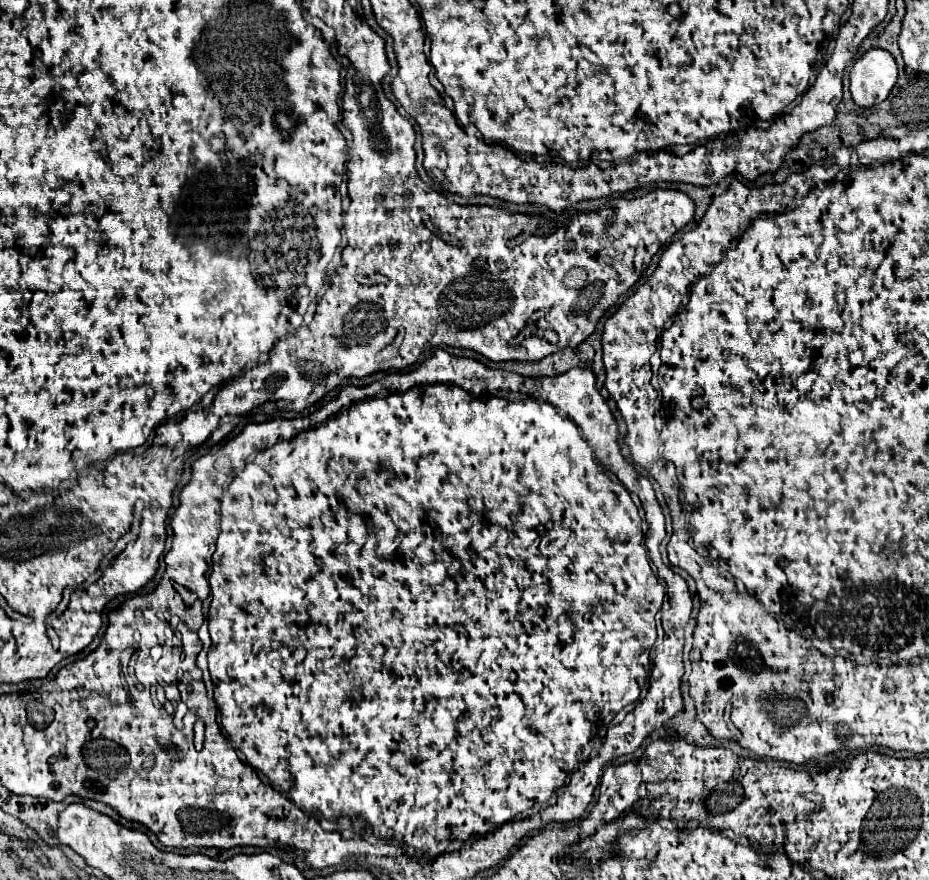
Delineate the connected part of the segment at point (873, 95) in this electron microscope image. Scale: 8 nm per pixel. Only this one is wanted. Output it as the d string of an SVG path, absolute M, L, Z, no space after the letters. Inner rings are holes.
M871 49L851 69L851 95L859 107L873 107L887 99L897 83L897 63L885 49Z

